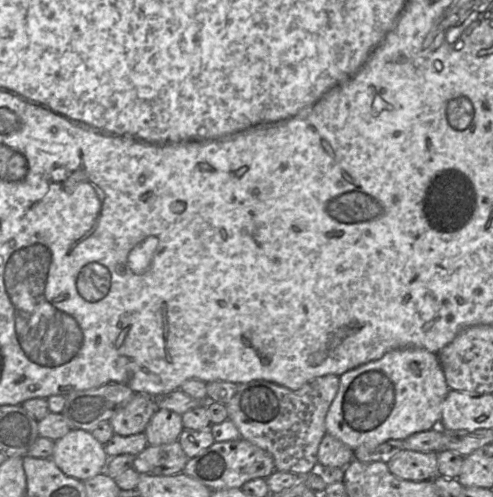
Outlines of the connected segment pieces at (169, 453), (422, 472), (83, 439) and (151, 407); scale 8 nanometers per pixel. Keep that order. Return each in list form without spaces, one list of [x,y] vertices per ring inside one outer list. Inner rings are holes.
[[[177,441],[157,446],[148,445],[136,455],[133,468],[139,474],[167,476],[183,472],[189,457]]]
[[[402,450],[387,463],[389,471],[398,478],[425,481],[438,475],[438,453]]]
[[[72,429],[56,440],[50,458],[66,475],[80,481],[104,472],[110,459],[104,445],[82,429]]]
[[[135,394],[131,401],[110,420],[114,433],[129,436],[144,432],[151,417],[158,410],[154,398]]]

